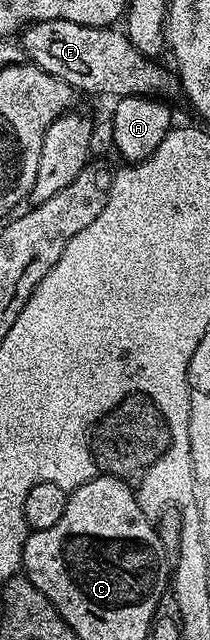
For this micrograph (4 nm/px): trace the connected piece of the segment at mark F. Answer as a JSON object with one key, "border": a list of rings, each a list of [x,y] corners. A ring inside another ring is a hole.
{"border":[[[59,19],[40,21],[21,32],[20,46],[29,62],[44,69],[44,73],[52,73],[52,77],[60,77],[60,81],[78,93],[87,91],[90,95],[114,95],[115,100],[149,95],[174,101],[180,95],[177,74],[169,66],[161,67],[151,56],[140,53],[122,29],[76,25],[76,21]]]}

